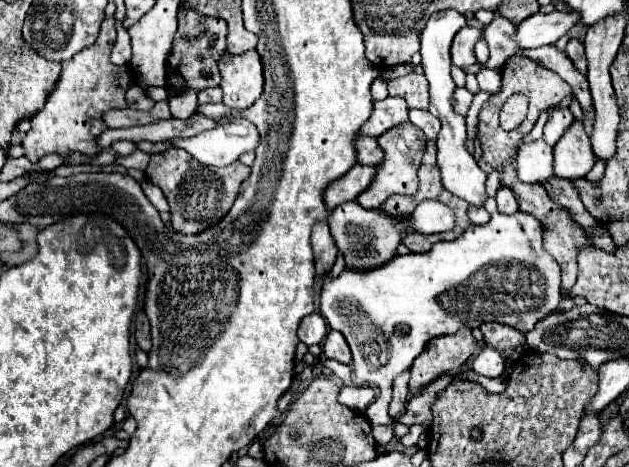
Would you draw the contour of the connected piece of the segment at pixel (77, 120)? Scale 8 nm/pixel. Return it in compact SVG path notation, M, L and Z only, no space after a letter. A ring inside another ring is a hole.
M106 18L100 28L98 40L62 62L62 74L56 90L48 96L44 108L32 116L32 128L22 140L26 158L36 164L46 154L58 154L60 158L80 152L84 156L98 154L98 136L106 130L102 114L110 108L126 108L126 90L136 84L138 72L130 66L112 66L110 52L116 42L114 18Z

